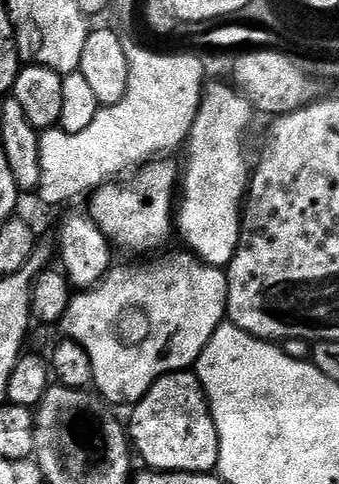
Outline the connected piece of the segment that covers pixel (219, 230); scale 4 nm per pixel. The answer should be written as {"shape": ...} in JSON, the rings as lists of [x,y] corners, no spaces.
{"shape":[[[210,82],[201,93],[201,104],[197,109],[197,116],[193,122],[193,128],[189,130],[189,138],[186,139],[183,144],[183,152],[185,151],[185,167],[183,163],[179,171],[179,198],[175,203],[176,234],[179,236],[179,239],[181,235],[182,241],[185,242],[203,262],[210,263],[210,265],[201,263],[193,254],[185,251],[175,251],[173,253],[167,253],[168,251],[165,251],[161,254],[146,258],[149,260],[143,263],[133,263],[131,265],[116,264],[110,268],[108,274],[102,276],[102,279],[95,287],[91,287],[86,291],[76,292],[70,298],[67,311],[57,324],[58,330],[62,331],[60,334],[64,338],[73,339],[75,342],[81,344],[84,351],[87,353],[88,360],[91,361],[94,390],[98,393],[98,396],[110,406],[136,406],[137,402],[150,391],[150,386],[154,381],[171,372],[184,371],[192,368],[196,364],[203,349],[214,335],[215,329],[220,327],[226,318],[228,274],[223,269],[228,268],[229,262],[233,260],[233,254],[235,253],[235,249],[239,243],[239,237],[241,236],[243,200],[247,194],[247,188],[251,178],[251,163],[245,160],[245,130],[249,127],[249,118],[254,118],[255,112],[240,91],[231,86],[228,82],[225,83]]]}

